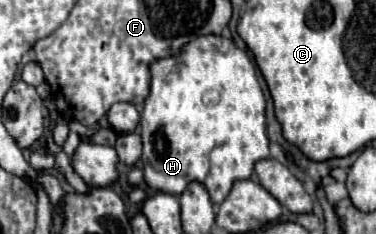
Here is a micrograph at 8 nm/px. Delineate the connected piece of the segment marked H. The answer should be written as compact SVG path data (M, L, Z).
M203 35L187 43L177 57L157 59L151 65L151 93L140 114L143 139L143 175L151 189L181 195L191 181L199 181L215 205L223 203L235 181L253 177L255 163L269 157L269 137L265 131L265 99L255 79L255 67L245 51L231 39Z

